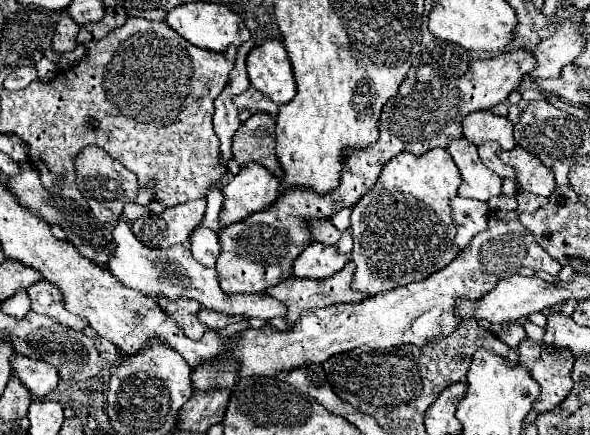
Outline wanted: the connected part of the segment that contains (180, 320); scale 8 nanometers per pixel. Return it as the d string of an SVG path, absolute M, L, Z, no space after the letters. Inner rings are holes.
M158 299L158 305L164 313L168 313L184 331L184 335L188 335L190 339L202 339L202 335L206 333L206 327L198 321L198 311L200 311L200 303L196 303L194 299L180 299L180 301L170 301L170 299Z

